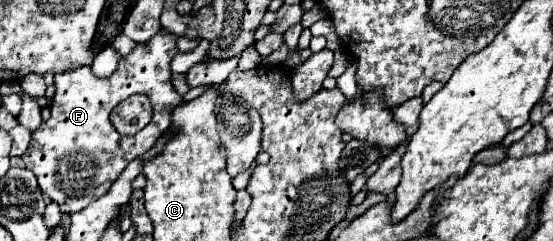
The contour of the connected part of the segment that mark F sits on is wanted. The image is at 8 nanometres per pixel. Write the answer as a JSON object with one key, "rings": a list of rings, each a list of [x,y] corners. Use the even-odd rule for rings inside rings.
{"rings":[[[163,30],[163,32],[155,34],[155,38],[151,38],[149,42],[137,44],[131,54],[123,56],[119,60],[117,70],[109,78],[97,78],[89,66],[69,70],[63,74],[55,74],[57,94],[51,100],[51,118],[35,130],[29,150],[23,154],[23,162],[37,176],[41,192],[45,196],[49,196],[51,202],[57,202],[63,214],[75,214],[75,212],[83,210],[85,206],[89,206],[91,200],[101,198],[111,188],[115,178],[119,178],[119,174],[125,170],[125,166],[133,158],[145,154],[155,144],[159,134],[163,134],[163,130],[167,130],[167,126],[171,124],[171,110],[175,110],[175,106],[179,102],[183,102],[171,84],[169,64],[175,54],[177,54],[175,36]],[[135,92],[145,92],[151,98],[153,120],[147,128],[143,128],[145,132],[139,132],[135,136],[119,136],[119,132],[109,122],[109,114],[119,102],[125,100],[125,96],[131,96]]]}

